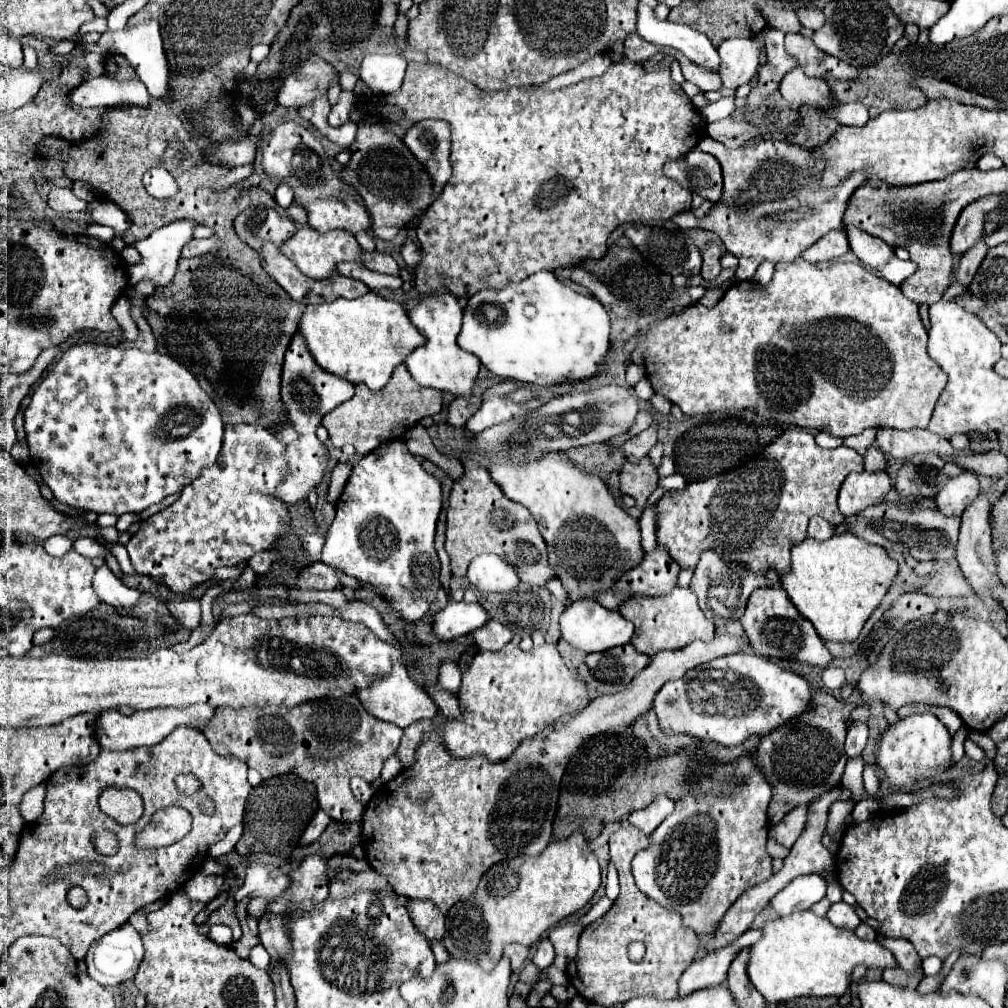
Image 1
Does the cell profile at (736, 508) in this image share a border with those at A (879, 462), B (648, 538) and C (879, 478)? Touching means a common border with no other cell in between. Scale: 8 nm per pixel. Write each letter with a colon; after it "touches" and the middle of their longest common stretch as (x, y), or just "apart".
A: touches (864, 462)
B: touches (656, 525)
C: touches (839, 489)

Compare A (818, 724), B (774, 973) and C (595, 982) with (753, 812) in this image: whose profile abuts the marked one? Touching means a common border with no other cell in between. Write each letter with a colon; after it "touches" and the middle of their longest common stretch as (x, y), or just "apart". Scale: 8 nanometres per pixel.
A: touches (770, 793)
B: apart
C: touches (653, 898)

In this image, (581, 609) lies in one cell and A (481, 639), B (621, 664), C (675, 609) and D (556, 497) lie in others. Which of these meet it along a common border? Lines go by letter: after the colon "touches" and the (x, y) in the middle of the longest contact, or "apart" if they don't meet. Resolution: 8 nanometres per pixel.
A: apart
B: touches (608, 648)
C: touches (630, 621)
D: touches (582, 598)

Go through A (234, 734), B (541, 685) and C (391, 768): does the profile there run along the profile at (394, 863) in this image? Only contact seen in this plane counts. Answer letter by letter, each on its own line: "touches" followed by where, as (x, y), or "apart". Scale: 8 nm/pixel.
A: touches (362, 814)
B: touches (481, 753)
C: touches (394, 776)

